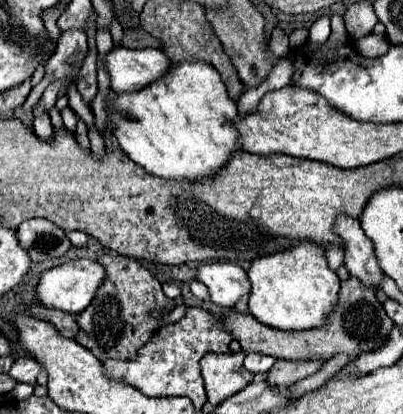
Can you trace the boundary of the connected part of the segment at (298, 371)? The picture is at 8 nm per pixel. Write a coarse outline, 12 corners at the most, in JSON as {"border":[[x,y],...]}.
{"border":[[276,360],[270,386],[290,386],[322,368],[320,360]]}

